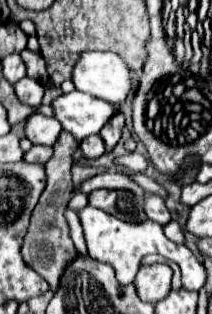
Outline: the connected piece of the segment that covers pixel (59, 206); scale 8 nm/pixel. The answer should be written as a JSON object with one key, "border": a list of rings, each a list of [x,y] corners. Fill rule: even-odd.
{"border":[[[62,131],[60,139],[54,145],[54,155],[52,159],[46,163],[46,189],[32,213],[32,221],[30,221],[30,229],[24,237],[24,247],[22,247],[22,255],[24,261],[42,277],[46,277],[46,281],[50,283],[52,291],[58,289],[58,281],[60,275],[64,271],[64,267],[74,259],[76,249],[74,243],[70,241],[70,227],[66,225],[66,217],[64,211],[68,207],[68,201],[72,197],[72,177],[70,177],[70,167],[72,167],[72,155],[78,149],[78,141],[74,141],[74,137],[70,137],[70,133]]]}

